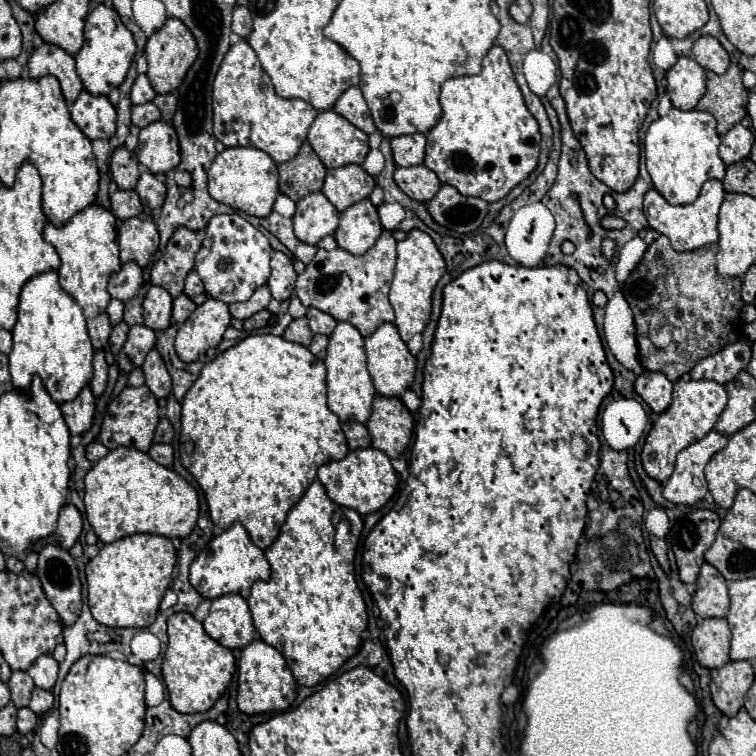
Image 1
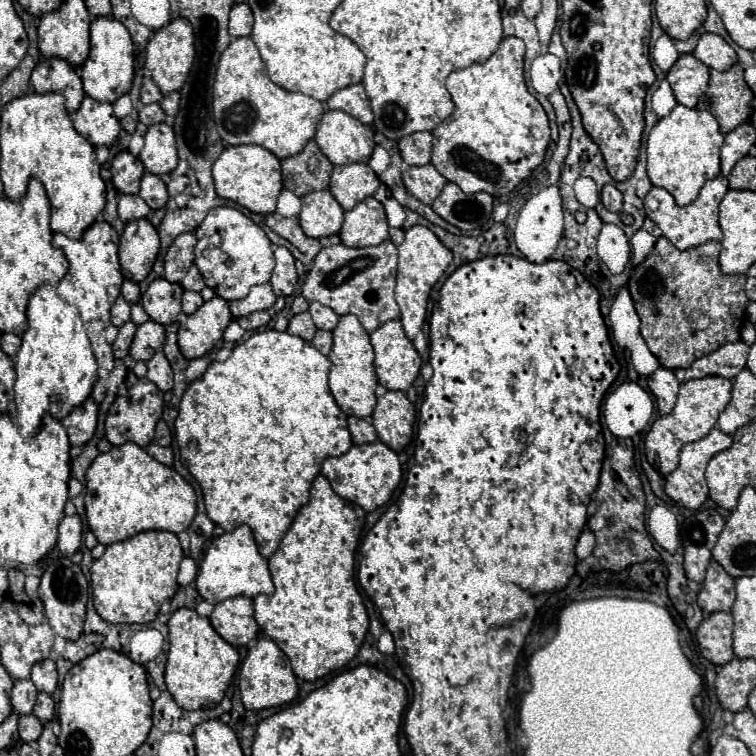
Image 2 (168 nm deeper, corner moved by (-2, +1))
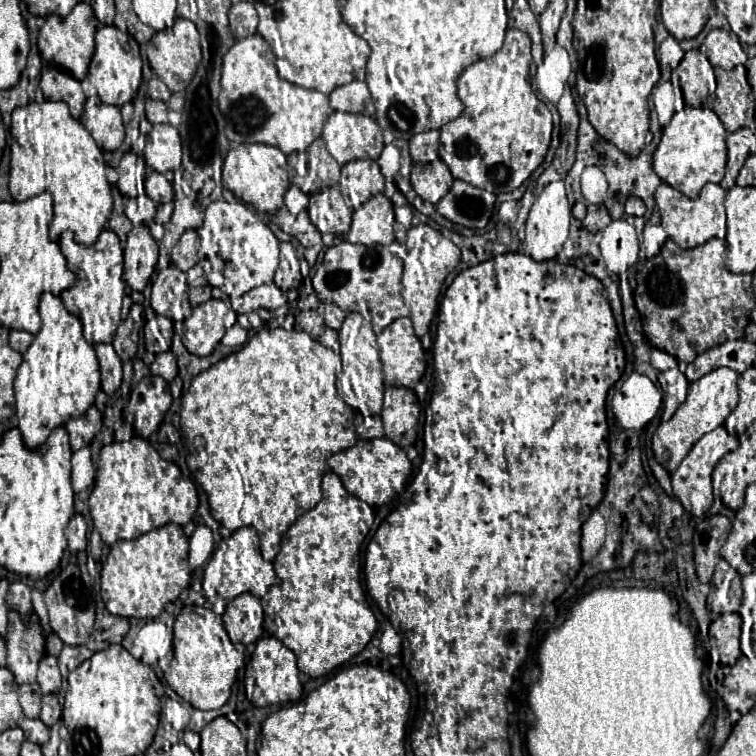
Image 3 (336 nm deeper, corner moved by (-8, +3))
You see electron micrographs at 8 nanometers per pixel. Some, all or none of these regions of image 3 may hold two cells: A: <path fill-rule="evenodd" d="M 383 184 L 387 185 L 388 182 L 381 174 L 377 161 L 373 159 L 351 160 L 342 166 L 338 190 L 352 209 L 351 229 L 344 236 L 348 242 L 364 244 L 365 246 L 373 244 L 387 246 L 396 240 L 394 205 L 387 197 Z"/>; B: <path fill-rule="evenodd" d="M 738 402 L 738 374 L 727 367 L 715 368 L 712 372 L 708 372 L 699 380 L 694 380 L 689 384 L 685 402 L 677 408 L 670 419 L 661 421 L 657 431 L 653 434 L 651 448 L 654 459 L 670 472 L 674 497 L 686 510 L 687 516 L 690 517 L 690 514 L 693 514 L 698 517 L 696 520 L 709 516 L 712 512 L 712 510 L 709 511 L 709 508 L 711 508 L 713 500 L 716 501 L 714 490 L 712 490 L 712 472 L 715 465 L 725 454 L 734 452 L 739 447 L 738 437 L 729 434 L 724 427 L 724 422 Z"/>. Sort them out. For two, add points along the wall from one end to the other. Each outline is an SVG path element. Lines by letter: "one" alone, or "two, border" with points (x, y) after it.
A: two, border (385, 192), (373, 195), (352, 211)
B: two, border (723, 425), (707, 431), (690, 448), (678, 466), (670, 473)

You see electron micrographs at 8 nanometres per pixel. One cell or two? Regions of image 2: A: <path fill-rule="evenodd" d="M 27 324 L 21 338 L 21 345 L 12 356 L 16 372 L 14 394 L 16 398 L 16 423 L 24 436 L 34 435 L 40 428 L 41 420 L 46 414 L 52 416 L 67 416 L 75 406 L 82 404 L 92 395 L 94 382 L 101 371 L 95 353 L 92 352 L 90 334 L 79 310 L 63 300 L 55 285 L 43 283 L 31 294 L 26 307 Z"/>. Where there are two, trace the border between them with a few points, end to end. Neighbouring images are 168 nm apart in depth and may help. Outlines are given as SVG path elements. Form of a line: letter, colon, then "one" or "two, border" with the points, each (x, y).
A: one

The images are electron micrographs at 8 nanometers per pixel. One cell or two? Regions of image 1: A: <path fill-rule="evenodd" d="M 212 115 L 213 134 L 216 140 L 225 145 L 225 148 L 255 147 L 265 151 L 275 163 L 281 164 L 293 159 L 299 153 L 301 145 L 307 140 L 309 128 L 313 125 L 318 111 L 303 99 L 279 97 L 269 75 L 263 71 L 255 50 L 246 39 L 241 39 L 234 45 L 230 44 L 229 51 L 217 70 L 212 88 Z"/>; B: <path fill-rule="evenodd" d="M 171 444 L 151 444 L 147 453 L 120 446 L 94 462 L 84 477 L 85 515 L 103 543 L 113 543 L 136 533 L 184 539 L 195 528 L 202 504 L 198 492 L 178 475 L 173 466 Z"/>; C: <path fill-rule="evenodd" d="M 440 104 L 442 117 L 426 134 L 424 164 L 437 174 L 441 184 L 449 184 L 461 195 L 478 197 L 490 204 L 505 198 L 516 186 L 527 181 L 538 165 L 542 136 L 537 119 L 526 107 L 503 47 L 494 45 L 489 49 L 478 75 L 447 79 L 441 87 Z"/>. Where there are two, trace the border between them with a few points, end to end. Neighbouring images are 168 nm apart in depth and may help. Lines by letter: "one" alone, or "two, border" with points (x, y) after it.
A: one
B: two, border (146, 454), (160, 464), (171, 468)
C: one

